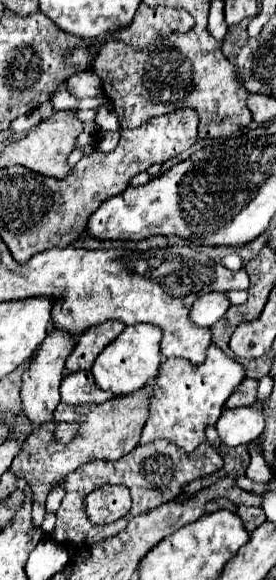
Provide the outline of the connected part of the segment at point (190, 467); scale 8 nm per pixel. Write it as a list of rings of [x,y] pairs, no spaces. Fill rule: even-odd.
[[[157,439],[147,445],[139,445],[131,453],[121,457],[119,461],[91,461],[91,463],[83,465],[81,469],[69,473],[69,477],[63,477],[61,483],[57,483],[59,487],[65,489],[65,497],[61,501],[61,507],[55,513],[57,515],[57,531],[55,531],[53,539],[65,547],[89,549],[95,543],[99,543],[101,539],[123,531],[135,515],[155,509],[157,505],[163,505],[163,503],[171,501],[173,497],[177,497],[181,493],[183,485],[187,485],[189,481],[205,477],[209,473],[215,473],[221,467],[223,467],[223,457],[209,443],[201,443],[193,453],[185,453],[181,447],[177,447],[169,441],[163,441],[163,439]],[[105,483],[125,485],[131,491],[133,503],[131,503],[127,517],[123,517],[115,523],[109,523],[109,525],[93,525],[85,513],[85,497],[91,491],[103,487]]]

